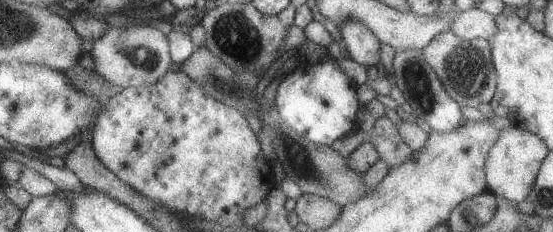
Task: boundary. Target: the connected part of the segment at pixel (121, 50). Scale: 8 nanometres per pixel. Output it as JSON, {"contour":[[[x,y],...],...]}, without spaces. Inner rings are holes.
{"contour":[[[108,24],[104,35],[93,42],[91,56],[97,73],[123,89],[157,84],[168,74],[173,63],[168,35],[152,26],[124,29]]]}

